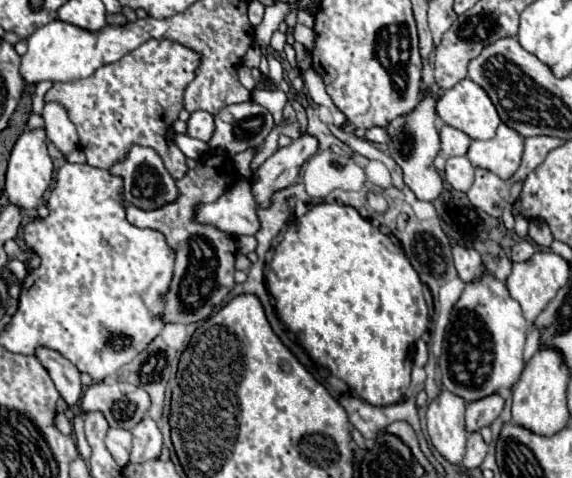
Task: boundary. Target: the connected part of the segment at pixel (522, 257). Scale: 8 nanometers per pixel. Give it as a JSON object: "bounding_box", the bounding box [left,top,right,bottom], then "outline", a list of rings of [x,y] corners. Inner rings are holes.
{"bounding_box":[511,239,535,261],"outline":[[[523,239],[523,241],[519,241],[519,243],[513,245],[513,249],[511,249],[511,261],[527,261],[533,253],[535,253],[535,245],[531,241]]]}

